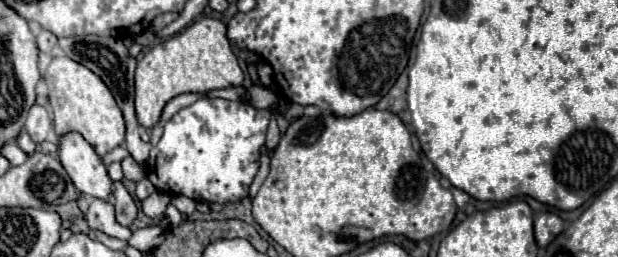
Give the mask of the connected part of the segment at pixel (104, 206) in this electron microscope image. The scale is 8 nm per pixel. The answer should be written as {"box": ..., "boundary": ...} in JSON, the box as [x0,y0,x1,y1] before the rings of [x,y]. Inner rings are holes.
{"box":[86,198,130,240],"boundary":[[[90,198],[90,208],[86,212],[86,220],[92,230],[100,230],[108,236],[128,240],[130,238],[130,228],[120,226],[114,218],[114,206],[112,202],[102,202],[98,198]]]}

